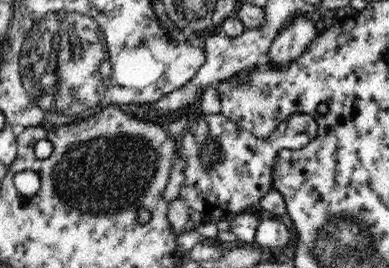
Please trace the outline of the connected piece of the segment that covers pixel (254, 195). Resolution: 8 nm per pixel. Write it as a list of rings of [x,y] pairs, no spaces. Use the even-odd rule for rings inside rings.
[[[219,114],[206,115],[193,120],[187,125],[184,134],[179,138],[178,153],[182,155],[185,164],[185,181],[179,190],[182,199],[190,209],[205,215],[206,223],[219,223],[219,221],[233,218],[236,214],[245,212],[249,207],[257,208],[258,203],[267,192],[272,189],[272,167],[276,155],[281,149],[301,149],[317,137],[317,122],[309,115],[295,114],[288,120],[282,121],[269,137],[261,139],[254,133],[241,129],[234,121],[225,120]]]

